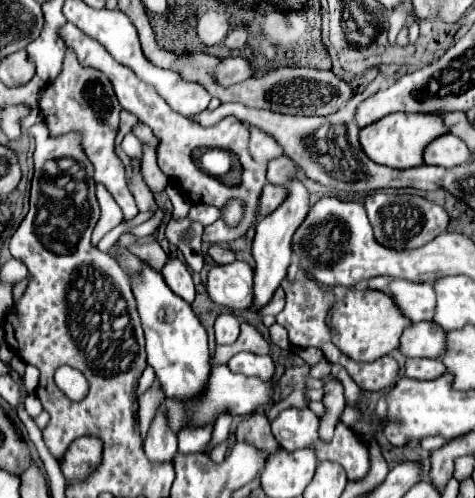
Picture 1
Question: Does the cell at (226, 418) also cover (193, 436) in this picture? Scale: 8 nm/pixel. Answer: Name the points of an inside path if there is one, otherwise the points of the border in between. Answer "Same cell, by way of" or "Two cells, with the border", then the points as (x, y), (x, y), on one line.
Two cells, with the border (212, 443), (213, 432), (215, 429), (214, 423)

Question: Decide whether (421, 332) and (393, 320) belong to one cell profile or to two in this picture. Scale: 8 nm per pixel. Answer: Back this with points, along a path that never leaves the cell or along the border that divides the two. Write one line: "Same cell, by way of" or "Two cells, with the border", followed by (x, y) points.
Two cells, with the border (399, 350), (401, 334), (409, 326), (412, 326), (413, 322)

